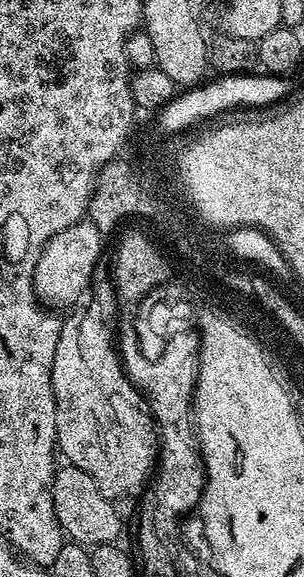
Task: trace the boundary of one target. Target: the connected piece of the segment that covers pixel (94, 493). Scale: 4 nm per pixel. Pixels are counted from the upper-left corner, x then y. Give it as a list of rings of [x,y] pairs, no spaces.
[[[63,465],[56,470],[53,481],[53,509],[57,513],[57,521],[63,526],[64,536],[70,542],[82,543],[92,549],[103,544],[114,544],[123,531],[123,523],[119,520],[119,511],[114,502],[97,489],[97,481],[89,477],[81,469]]]

